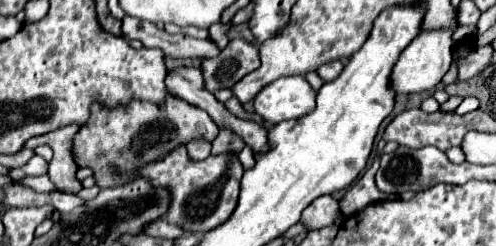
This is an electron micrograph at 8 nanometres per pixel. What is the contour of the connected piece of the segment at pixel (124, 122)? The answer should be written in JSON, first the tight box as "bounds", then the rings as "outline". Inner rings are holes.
{"bounds":[71,92,219,188],"outline":[[[167,92],[163,104],[145,100],[131,100],[115,108],[93,104],[89,120],[73,136],[71,154],[79,168],[93,170],[95,186],[113,188],[131,182],[143,166],[161,160],[177,146],[185,146],[191,140],[213,142],[217,134],[219,130],[213,126],[213,120],[205,114],[205,110]]]}

